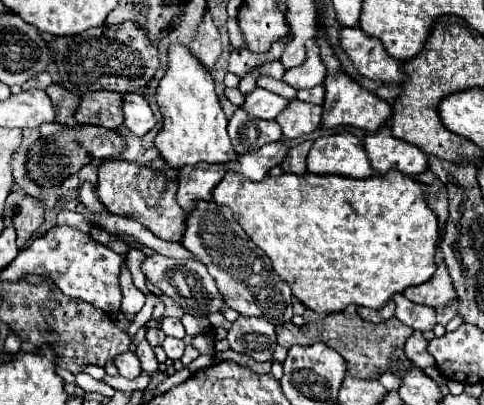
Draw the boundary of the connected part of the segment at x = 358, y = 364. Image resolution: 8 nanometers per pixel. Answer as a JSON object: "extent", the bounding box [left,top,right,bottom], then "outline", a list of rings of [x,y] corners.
{"extent":[276,306,414,380],"outline":[[[350,306],[344,312],[334,312],[328,314],[316,322],[308,322],[302,326],[296,326],[292,320],[278,324],[276,326],[276,336],[278,336],[278,344],[284,348],[290,348],[294,344],[302,344],[302,346],[310,346],[314,342],[326,342],[330,348],[334,348],[348,364],[348,374],[356,376],[356,378],[372,378],[376,380],[382,372],[390,370],[390,360],[394,356],[402,358],[402,348],[404,342],[412,336],[414,330],[410,330],[410,326],[398,322],[398,318],[390,318],[386,322],[374,324],[374,322],[366,322],[364,318],[358,318],[356,306]]]}

